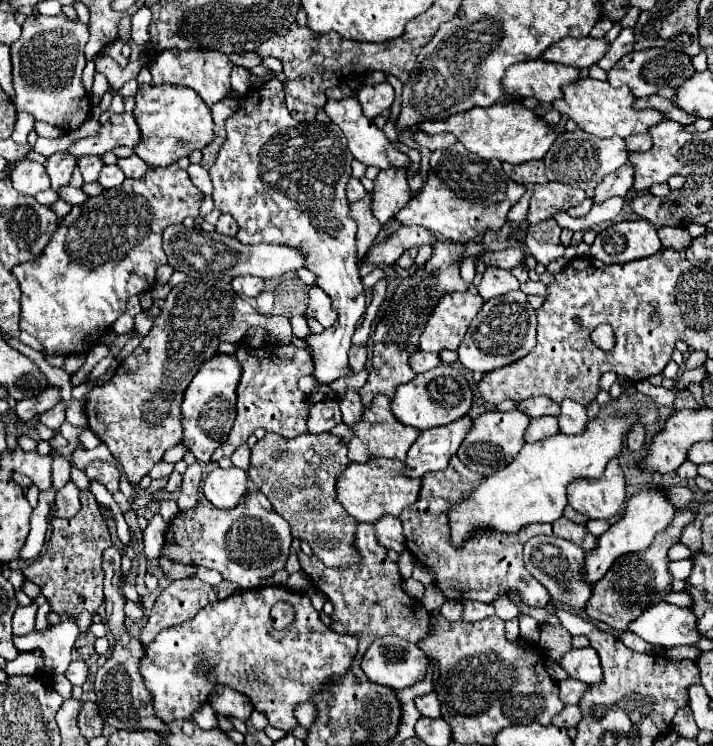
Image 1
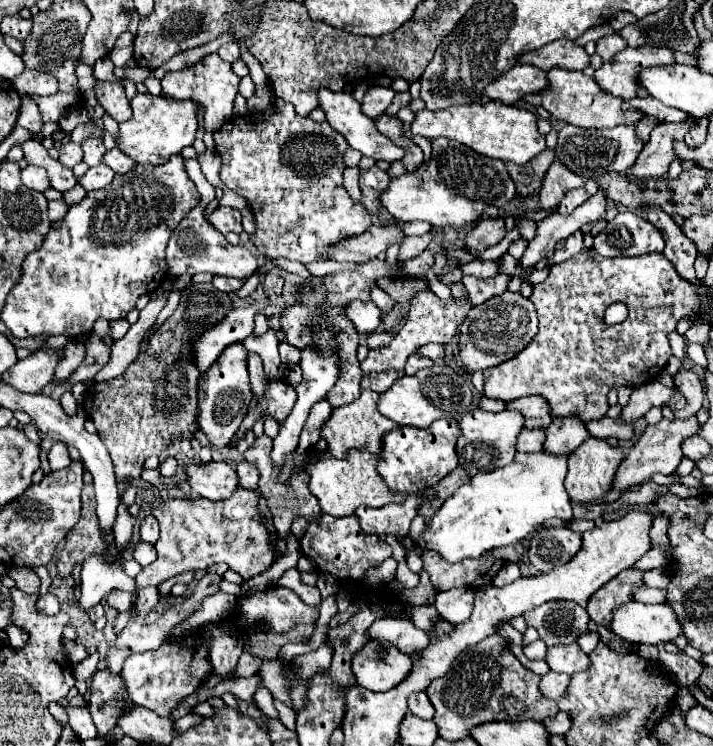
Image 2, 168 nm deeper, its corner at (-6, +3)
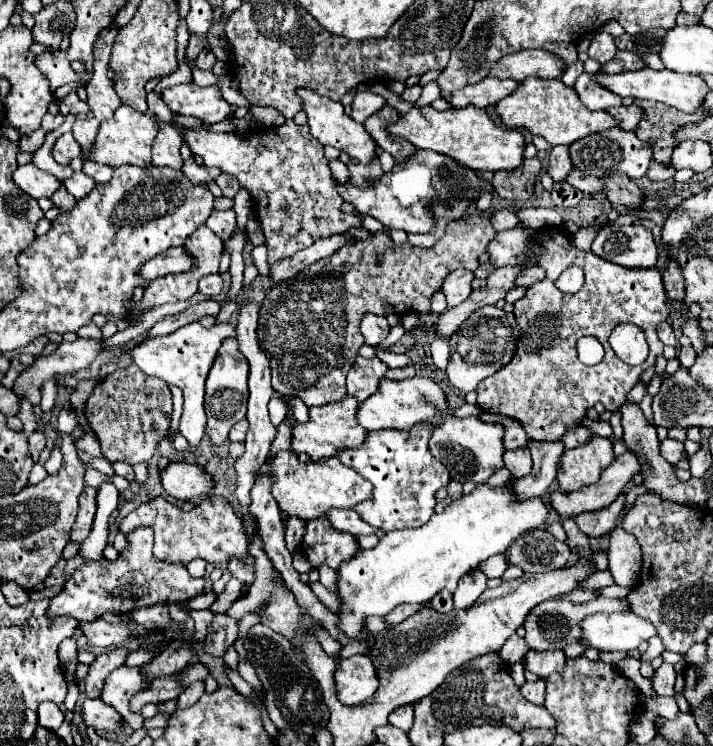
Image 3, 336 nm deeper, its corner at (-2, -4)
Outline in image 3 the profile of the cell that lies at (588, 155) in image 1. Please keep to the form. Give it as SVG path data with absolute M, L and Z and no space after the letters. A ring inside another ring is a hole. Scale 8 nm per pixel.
M611 127L611 129L595 133L595 135L587 135L579 141L575 141L569 147L569 151L571 151L573 167L587 171L595 177L607 175L611 171L621 171L621 173L629 175L631 179L641 179L647 173L649 163L653 159L653 151L651 151L649 143L643 143L633 131L623 131L619 127Z

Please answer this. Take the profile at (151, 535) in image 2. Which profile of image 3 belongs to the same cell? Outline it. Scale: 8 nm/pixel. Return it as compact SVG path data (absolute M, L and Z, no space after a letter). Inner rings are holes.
M135 527L131 533L127 533L127 547L119 553L115 561L85 561L73 571L73 575L65 581L61 593L51 599L49 615L71 615L77 621L95 621L105 613L125 615L157 603L181 603L203 593L205 585L207 579L189 575L185 565L157 559L153 555L151 527Z

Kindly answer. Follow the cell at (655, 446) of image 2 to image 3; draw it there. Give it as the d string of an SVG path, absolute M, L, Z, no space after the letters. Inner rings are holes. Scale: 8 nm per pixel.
M629 451L621 457L615 457L609 467L601 471L601 479L595 485L587 485L581 491L553 491L549 493L549 505L561 517L575 517L585 511L597 511L609 507L625 485L639 471L639 461Z

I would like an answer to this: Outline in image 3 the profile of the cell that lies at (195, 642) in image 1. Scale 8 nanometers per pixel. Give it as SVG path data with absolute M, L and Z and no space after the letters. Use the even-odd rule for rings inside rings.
M117 667L103 685L101 691L101 699L111 705L115 711L119 711L119 715L133 727L133 729L141 729L143 727L143 717L139 713L131 713L129 711L129 699L145 689L145 677L141 675L139 667Z

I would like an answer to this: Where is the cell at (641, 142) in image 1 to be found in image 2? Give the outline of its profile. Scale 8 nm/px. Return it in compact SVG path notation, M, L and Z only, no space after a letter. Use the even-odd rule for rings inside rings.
M645 116L645 118L635 126L635 132L639 134L639 138L641 138L643 142L647 142L647 140L649 140L649 132L651 132L657 124L659 124L659 120L655 120L653 116Z

